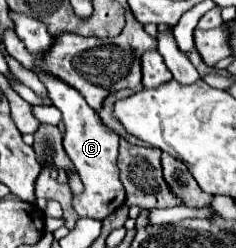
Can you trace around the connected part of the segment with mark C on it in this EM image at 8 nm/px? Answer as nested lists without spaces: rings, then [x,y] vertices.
[[[36,71],[38,77],[42,79],[42,83],[48,89],[50,99],[54,101],[54,105],[62,111],[62,119],[66,125],[64,131],[64,151],[68,153],[76,173],[82,179],[82,193],[80,195],[72,195],[72,209],[80,215],[80,217],[94,217],[94,219],[106,219],[114,209],[118,209],[124,203],[124,189],[118,177],[118,167],[116,167],[116,155],[118,155],[118,135],[110,133],[104,129],[104,125],[100,123],[96,111],[92,111],[84,97],[76,91],[70,89],[68,85],[62,85],[62,81],[58,81],[56,77],[50,77],[48,73]]]

